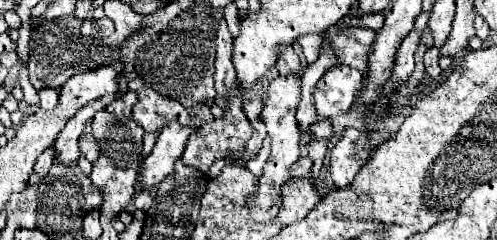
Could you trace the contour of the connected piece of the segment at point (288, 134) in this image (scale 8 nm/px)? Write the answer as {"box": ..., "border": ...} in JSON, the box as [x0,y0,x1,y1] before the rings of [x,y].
{"box":[247,75,301,223],"border":[[[295,75],[289,77],[277,77],[271,81],[269,91],[267,91],[267,99],[261,111],[261,121],[267,127],[267,133],[271,137],[271,155],[263,167],[263,175],[257,179],[257,191],[249,195],[247,199],[247,207],[251,213],[251,219],[257,223],[263,223],[267,219],[271,219],[269,215],[277,215],[277,211],[281,209],[281,187],[283,183],[291,177],[289,175],[289,165],[297,161],[299,157],[299,127],[297,127],[297,119],[295,119],[295,111],[299,105],[299,93],[301,93],[301,81]]]}

